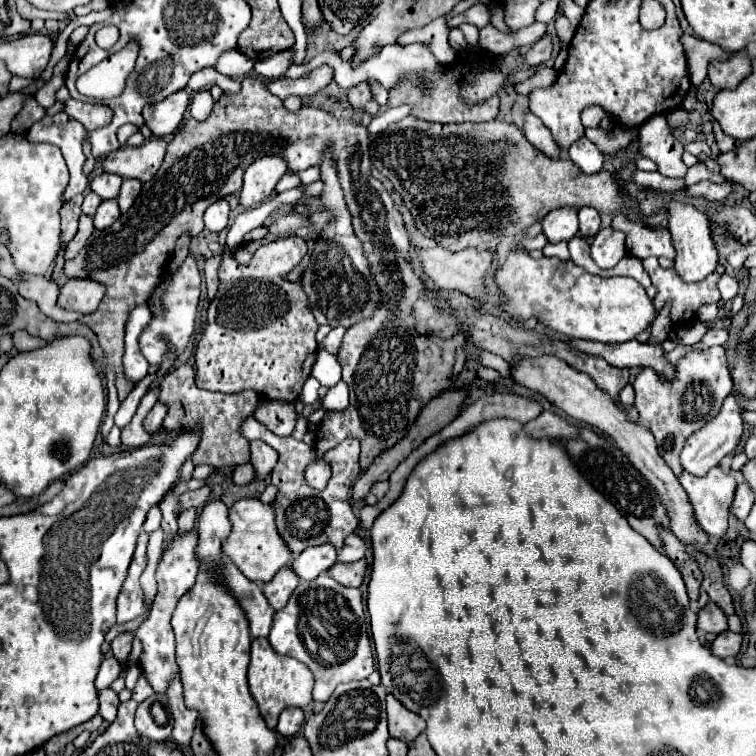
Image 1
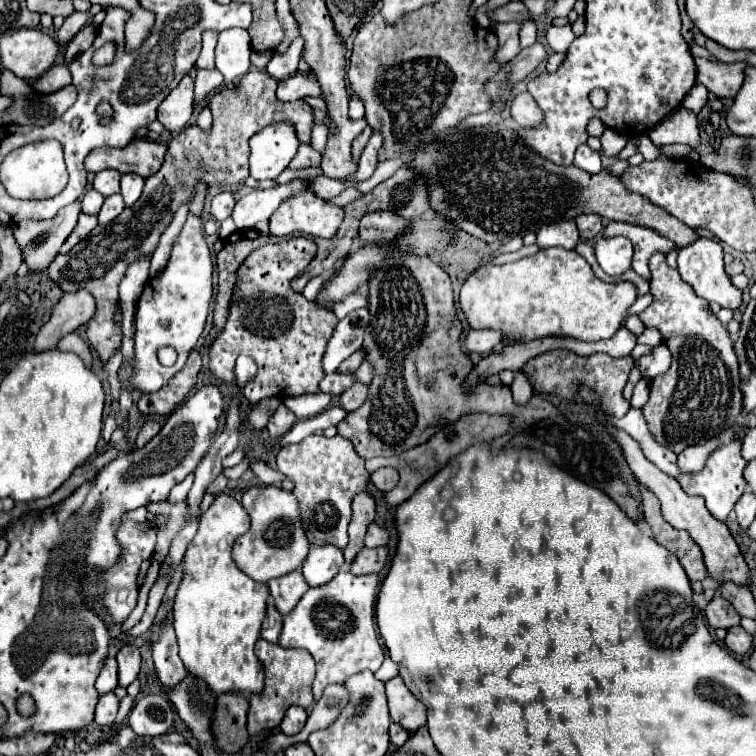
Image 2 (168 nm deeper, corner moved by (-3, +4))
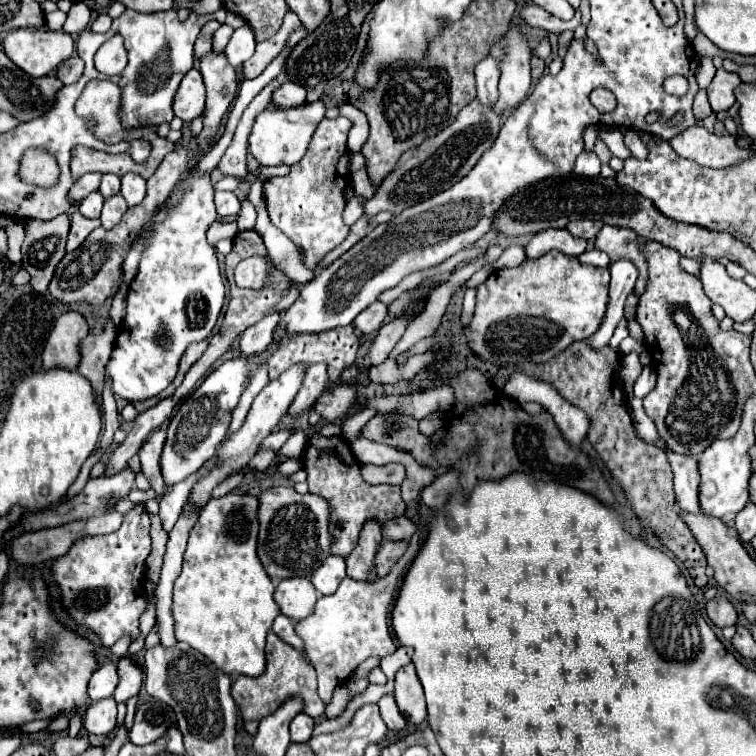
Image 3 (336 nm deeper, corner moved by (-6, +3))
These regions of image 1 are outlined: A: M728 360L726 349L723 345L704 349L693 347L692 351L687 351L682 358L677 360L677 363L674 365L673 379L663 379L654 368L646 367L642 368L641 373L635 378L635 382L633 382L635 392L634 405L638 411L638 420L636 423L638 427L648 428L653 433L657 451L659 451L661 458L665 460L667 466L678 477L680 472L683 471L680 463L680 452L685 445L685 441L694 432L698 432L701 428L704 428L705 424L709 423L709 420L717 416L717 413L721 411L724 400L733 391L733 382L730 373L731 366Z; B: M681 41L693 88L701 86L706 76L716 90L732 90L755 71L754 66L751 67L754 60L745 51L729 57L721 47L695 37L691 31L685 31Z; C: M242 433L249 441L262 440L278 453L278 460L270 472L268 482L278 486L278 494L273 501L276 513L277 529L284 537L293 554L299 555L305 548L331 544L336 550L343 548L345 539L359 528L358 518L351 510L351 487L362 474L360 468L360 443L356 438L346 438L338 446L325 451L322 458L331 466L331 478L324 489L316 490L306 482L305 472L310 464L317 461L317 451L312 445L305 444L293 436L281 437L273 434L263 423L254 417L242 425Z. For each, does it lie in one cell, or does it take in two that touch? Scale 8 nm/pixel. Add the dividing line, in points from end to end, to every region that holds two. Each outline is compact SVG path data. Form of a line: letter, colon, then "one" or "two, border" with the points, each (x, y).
A: one
B: two, border (730, 57), (725, 60), (712, 60), (707, 65), (705, 75)
C: one

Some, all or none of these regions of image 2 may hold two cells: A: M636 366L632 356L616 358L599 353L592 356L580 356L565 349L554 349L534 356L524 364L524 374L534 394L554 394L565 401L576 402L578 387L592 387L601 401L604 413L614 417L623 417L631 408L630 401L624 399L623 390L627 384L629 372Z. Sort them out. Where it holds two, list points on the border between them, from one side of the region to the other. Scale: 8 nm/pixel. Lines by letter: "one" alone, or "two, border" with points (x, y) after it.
A: one

